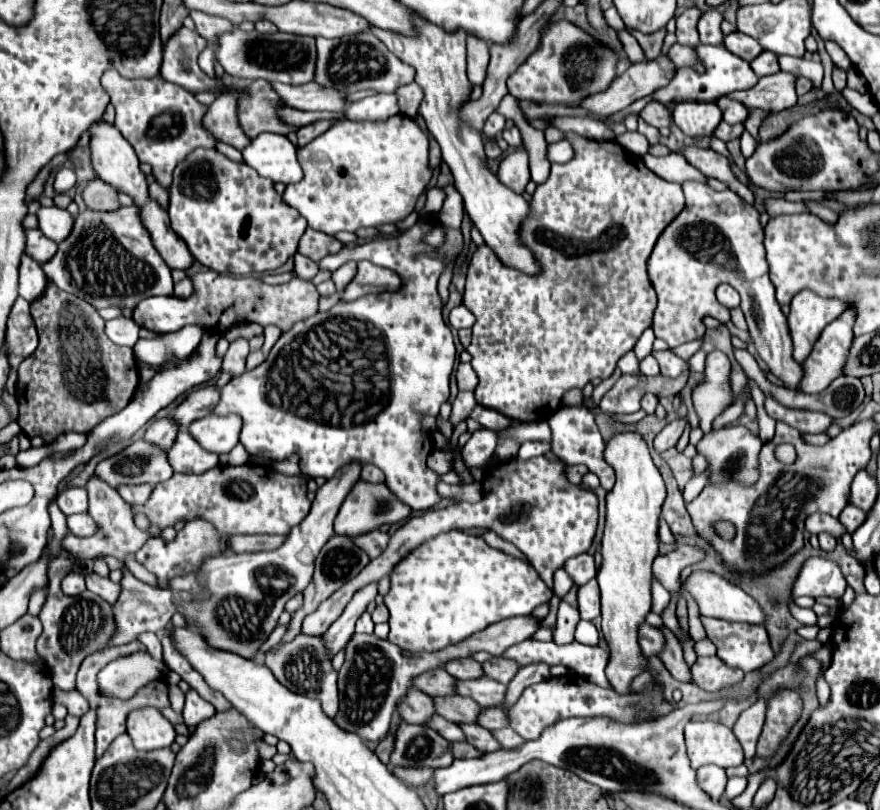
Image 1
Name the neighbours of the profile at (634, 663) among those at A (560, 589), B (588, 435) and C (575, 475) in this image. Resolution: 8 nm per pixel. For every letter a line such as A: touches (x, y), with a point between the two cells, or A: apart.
A: apart
B: touches (610, 466)
C: apart

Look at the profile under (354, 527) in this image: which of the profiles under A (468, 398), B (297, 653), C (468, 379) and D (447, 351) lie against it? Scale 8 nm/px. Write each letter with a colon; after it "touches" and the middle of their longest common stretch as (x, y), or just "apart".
A: apart
B: apart
C: apart
D: touches (396, 497)

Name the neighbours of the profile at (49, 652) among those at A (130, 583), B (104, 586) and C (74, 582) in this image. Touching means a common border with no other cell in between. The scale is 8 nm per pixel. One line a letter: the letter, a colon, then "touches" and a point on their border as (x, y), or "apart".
A: touches (114, 626)
B: touches (99, 596)
C: touches (70, 594)

